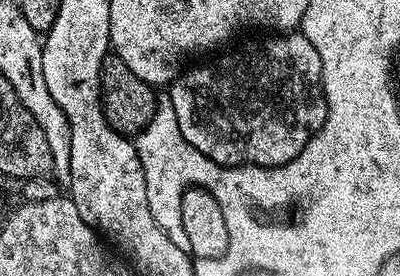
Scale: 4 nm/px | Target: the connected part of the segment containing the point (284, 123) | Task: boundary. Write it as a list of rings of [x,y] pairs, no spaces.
[[[281,32],[276,36],[265,36],[258,50],[249,50],[246,54],[241,54],[238,58],[221,58],[218,62],[209,62],[206,66],[193,66],[182,69],[177,77],[169,83],[167,87],[168,97],[175,100],[175,120],[179,124],[179,132],[183,132],[183,140],[187,140],[187,144],[191,144],[195,148],[199,148],[199,152],[203,152],[203,156],[207,156],[211,160],[215,160],[221,166],[243,166],[250,164],[252,166],[282,166],[285,162],[290,162],[296,154],[313,138],[313,135],[320,130],[321,125],[325,122],[327,116],[327,108],[325,107],[325,89],[321,87],[321,57],[315,48],[315,44],[311,44],[311,40],[307,40],[307,36],[300,32]]]

